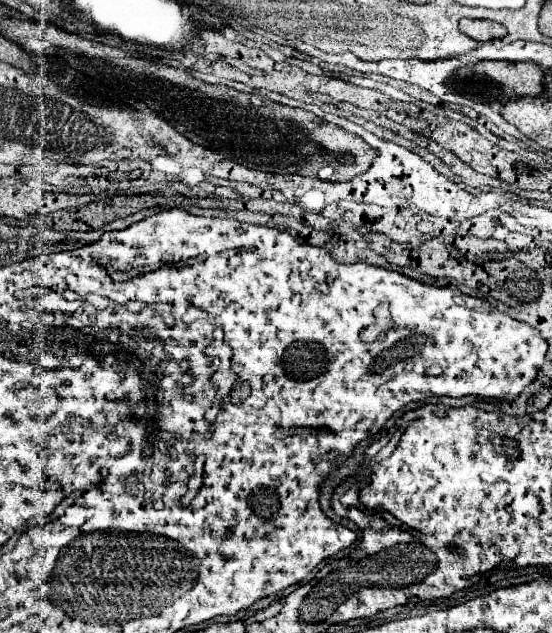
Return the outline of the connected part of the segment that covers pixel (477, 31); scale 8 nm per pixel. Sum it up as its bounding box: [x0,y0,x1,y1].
[460,19,506,41]

